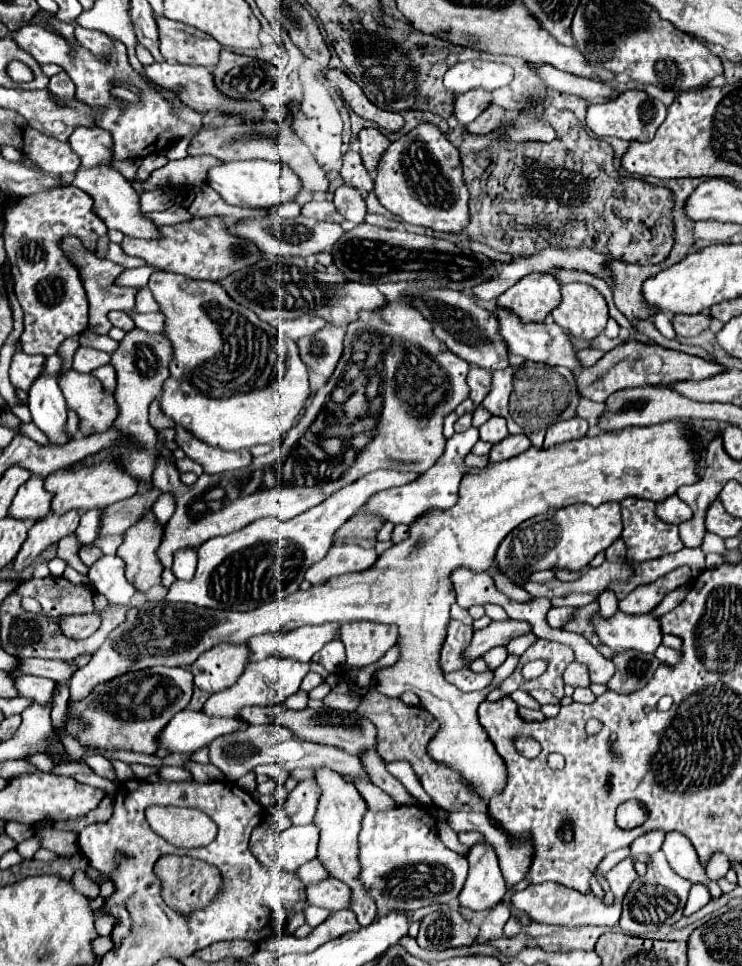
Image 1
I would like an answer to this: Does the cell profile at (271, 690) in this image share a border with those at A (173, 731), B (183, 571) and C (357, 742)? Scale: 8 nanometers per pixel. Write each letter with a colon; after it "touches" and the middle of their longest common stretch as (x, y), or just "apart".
A: touches (218, 716)
B: apart
C: touches (258, 705)

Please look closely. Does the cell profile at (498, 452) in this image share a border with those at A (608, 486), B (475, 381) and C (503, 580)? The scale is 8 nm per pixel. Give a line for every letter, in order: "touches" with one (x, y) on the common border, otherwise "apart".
A: touches (510, 458)
B: apart
C: apart

